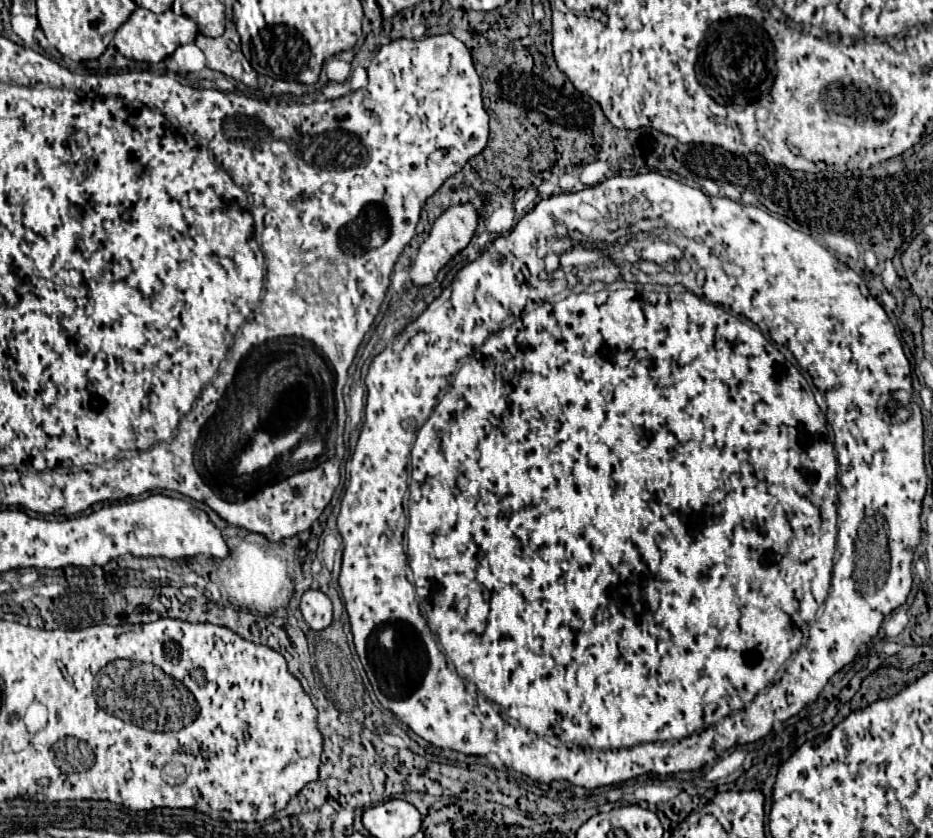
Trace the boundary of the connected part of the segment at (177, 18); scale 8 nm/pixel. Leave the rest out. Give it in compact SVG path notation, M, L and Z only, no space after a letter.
M137 7L131 17L119 27L119 31L115 33L113 44L117 51L127 57L127 59L135 59L135 61L149 61L149 63L159 63L161 59L169 57L179 45L185 43L193 43L197 37L198 29L193 19L187 19L185 15L175 15L173 11L165 11L165 13L153 13L149 9Z

